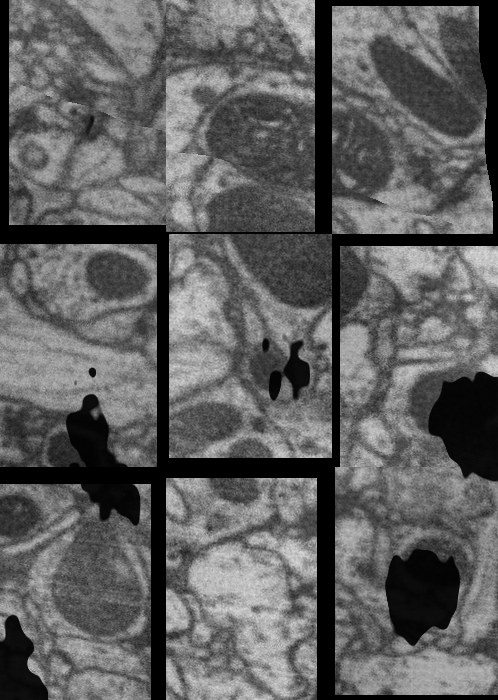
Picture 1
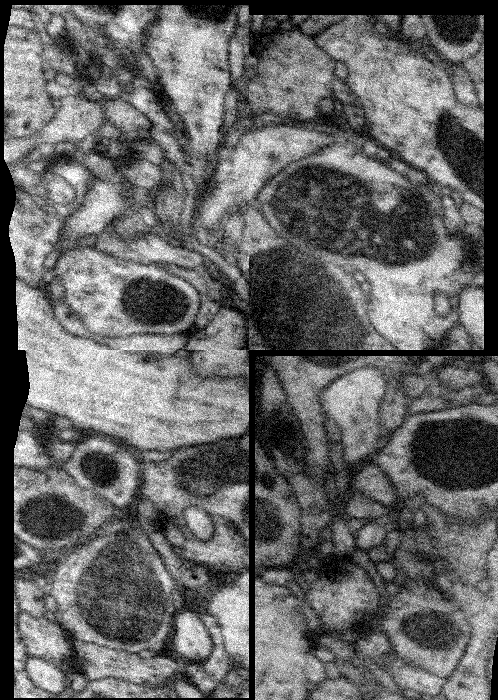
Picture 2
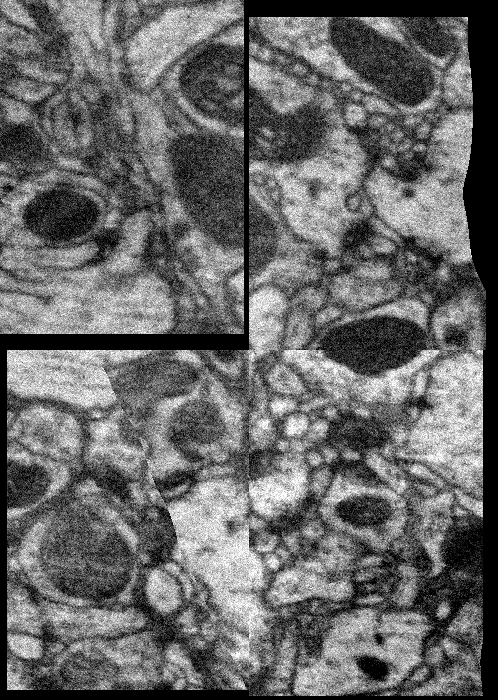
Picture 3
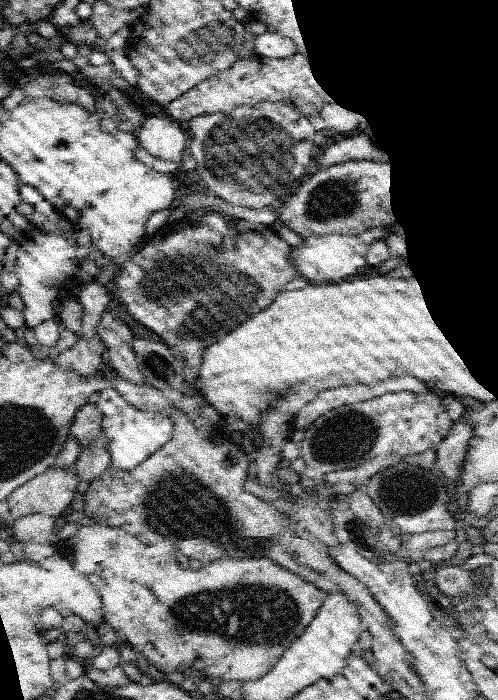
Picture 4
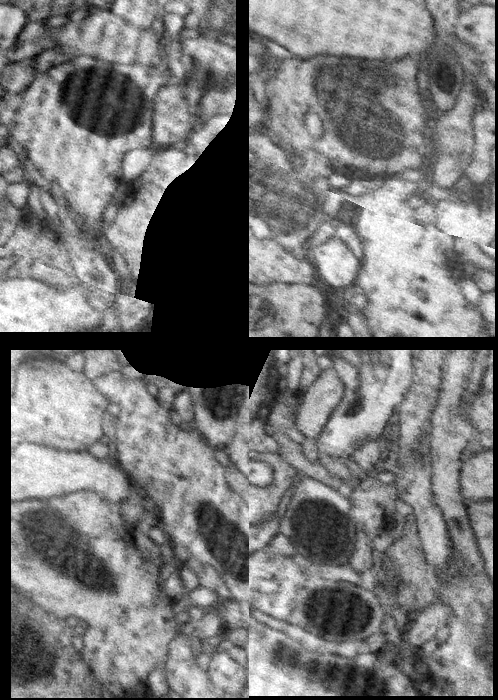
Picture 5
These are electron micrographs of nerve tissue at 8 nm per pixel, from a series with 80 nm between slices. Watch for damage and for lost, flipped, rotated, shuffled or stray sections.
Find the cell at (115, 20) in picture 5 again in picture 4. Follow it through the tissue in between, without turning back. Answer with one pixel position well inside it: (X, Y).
(51, 492)

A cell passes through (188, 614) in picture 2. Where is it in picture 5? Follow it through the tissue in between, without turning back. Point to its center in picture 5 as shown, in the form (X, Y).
(333, 262)

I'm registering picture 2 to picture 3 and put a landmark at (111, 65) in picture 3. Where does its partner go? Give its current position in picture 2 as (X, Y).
(224, 162)

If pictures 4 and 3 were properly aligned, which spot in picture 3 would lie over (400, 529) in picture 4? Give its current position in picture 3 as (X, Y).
(38, 112)

